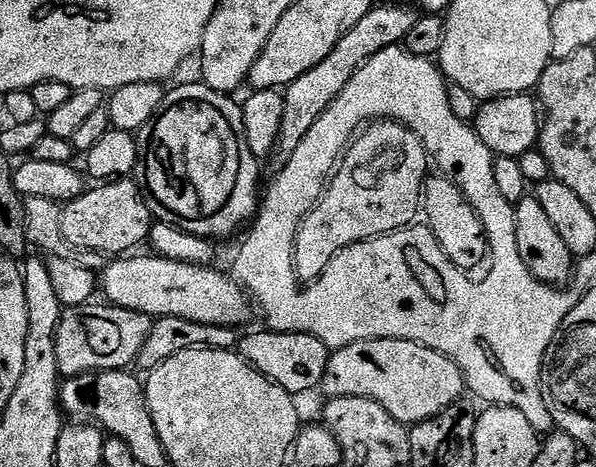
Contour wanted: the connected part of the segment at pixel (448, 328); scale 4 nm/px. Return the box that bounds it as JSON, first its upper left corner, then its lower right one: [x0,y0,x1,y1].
[230,45,577,436]

